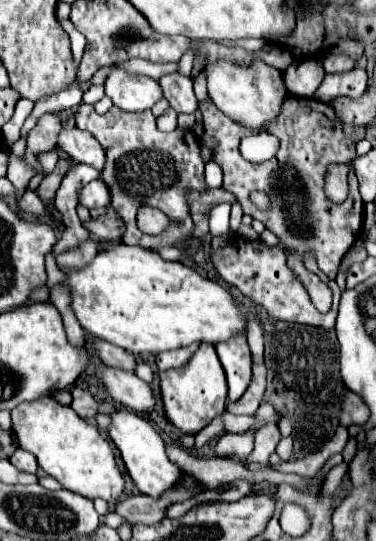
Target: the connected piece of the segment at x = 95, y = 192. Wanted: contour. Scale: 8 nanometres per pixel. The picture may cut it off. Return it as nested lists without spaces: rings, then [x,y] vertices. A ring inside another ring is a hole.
[[[94,179],[80,191],[78,201],[82,205],[86,205],[88,209],[92,209],[92,207],[108,207],[110,205],[110,189],[106,187],[106,183],[102,179]]]

